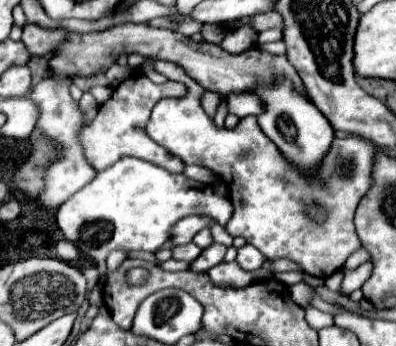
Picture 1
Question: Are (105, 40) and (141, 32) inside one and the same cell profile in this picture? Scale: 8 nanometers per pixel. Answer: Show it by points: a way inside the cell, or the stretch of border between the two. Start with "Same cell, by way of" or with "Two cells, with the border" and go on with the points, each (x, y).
Same cell, by way of (123, 39)

